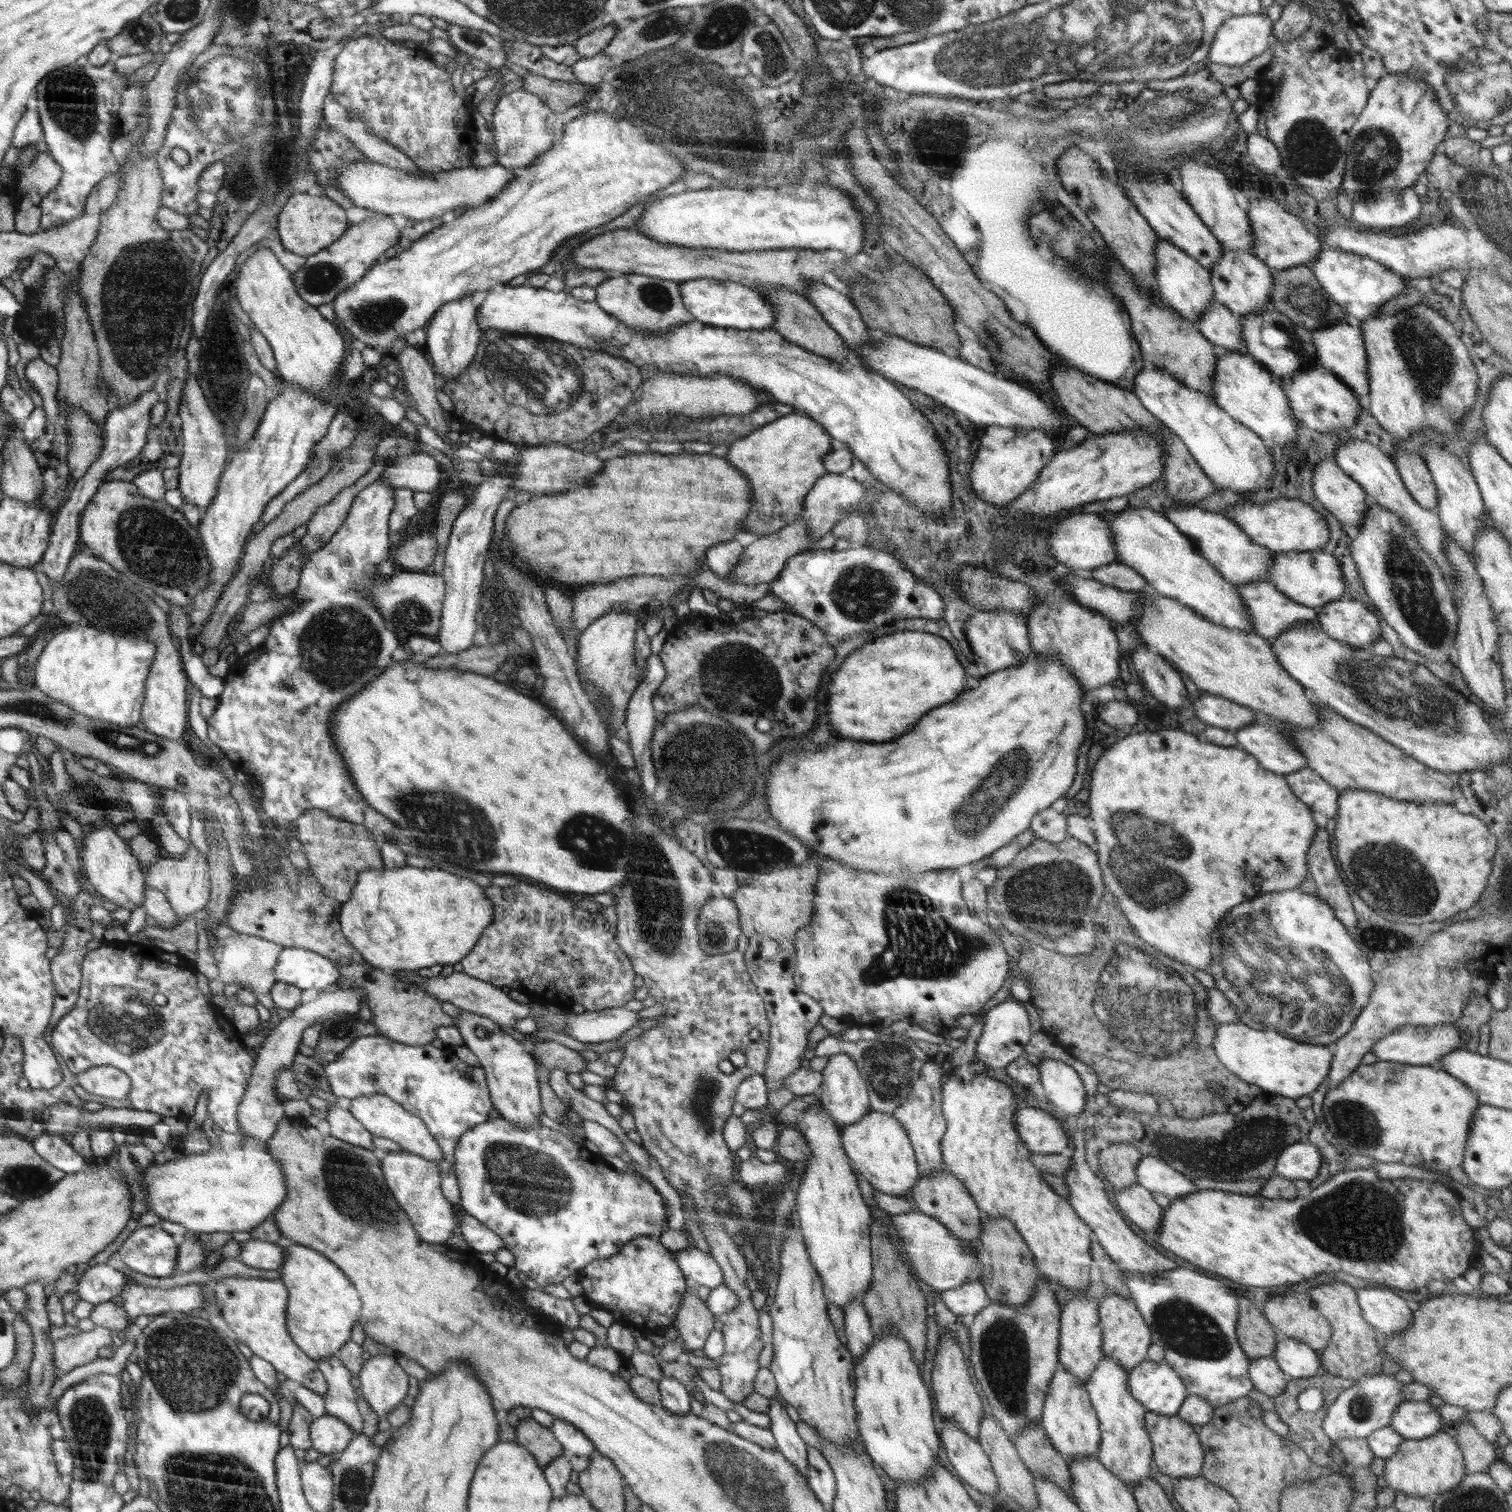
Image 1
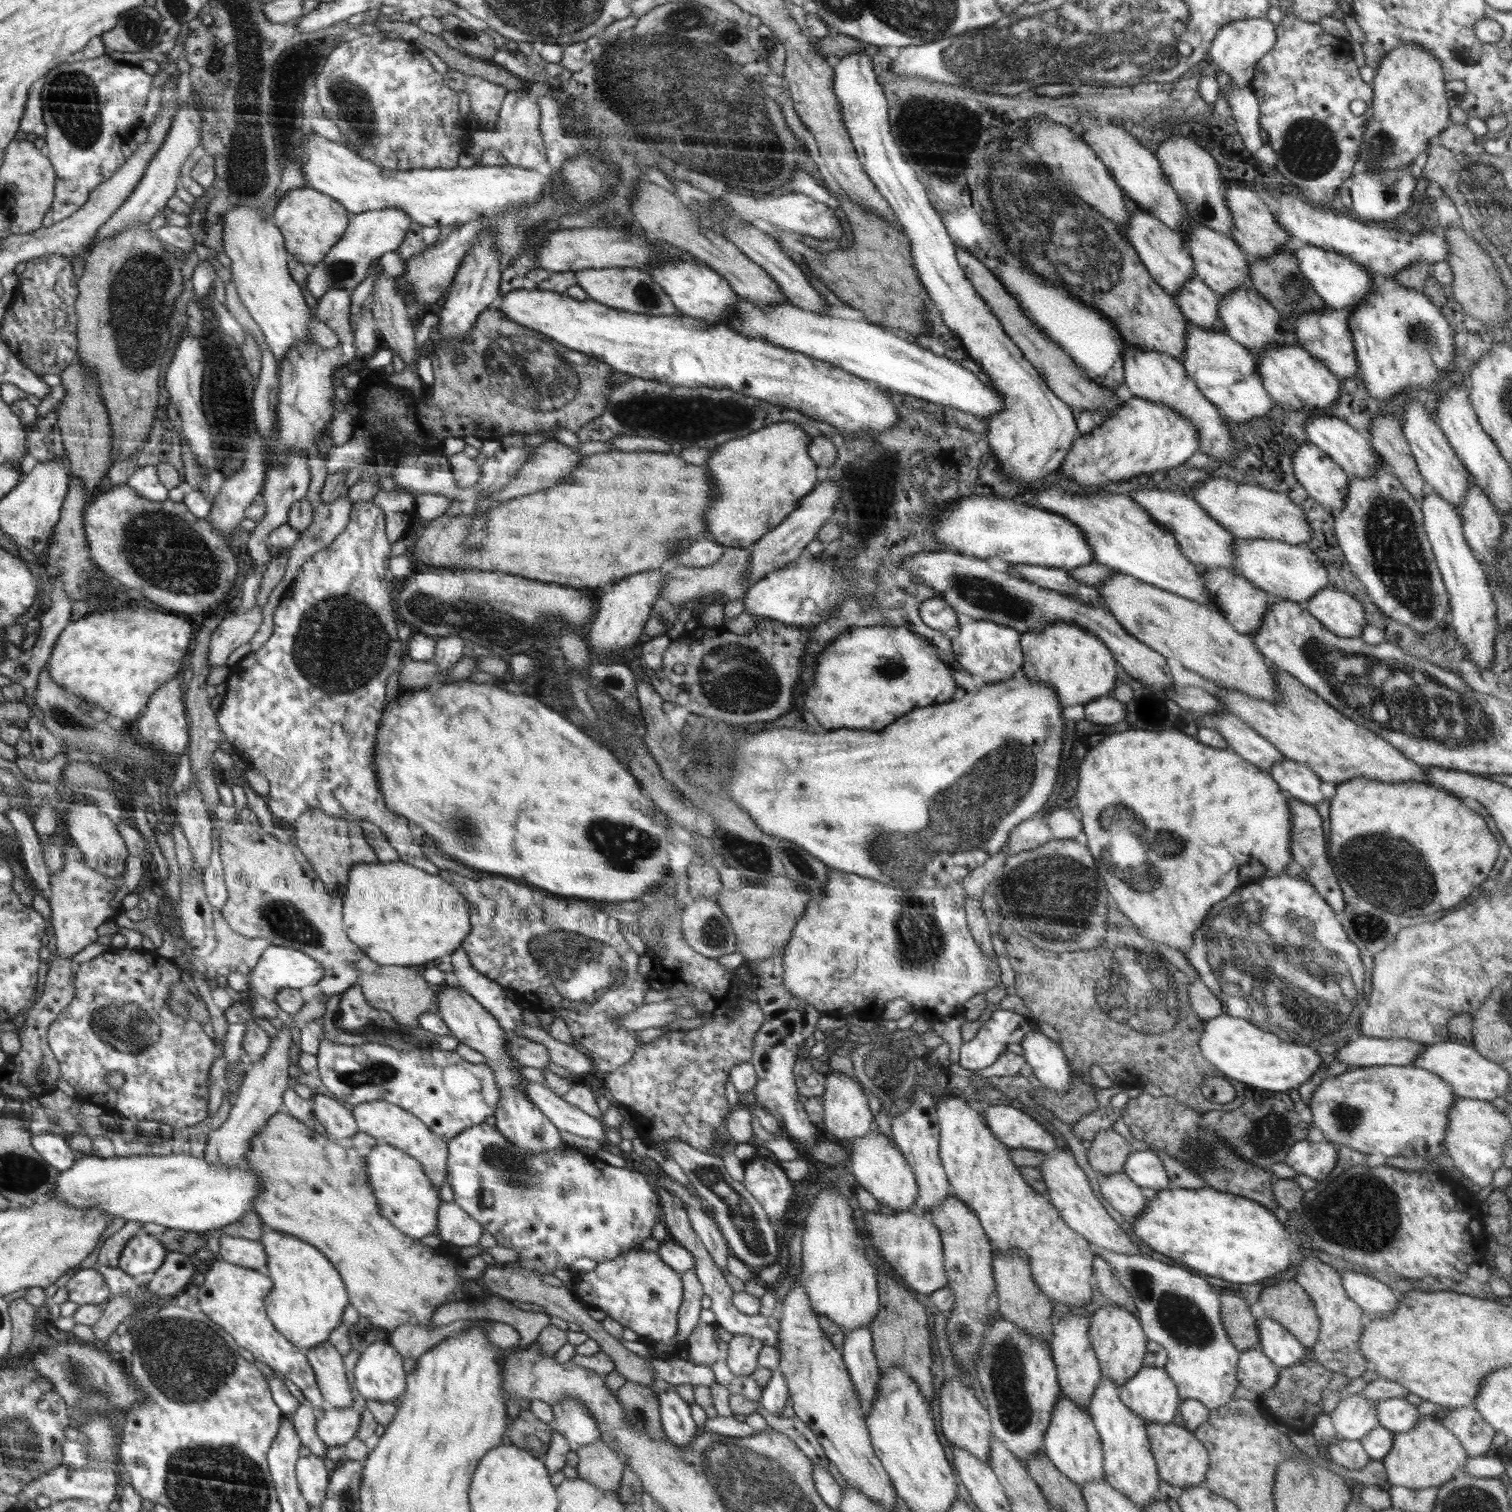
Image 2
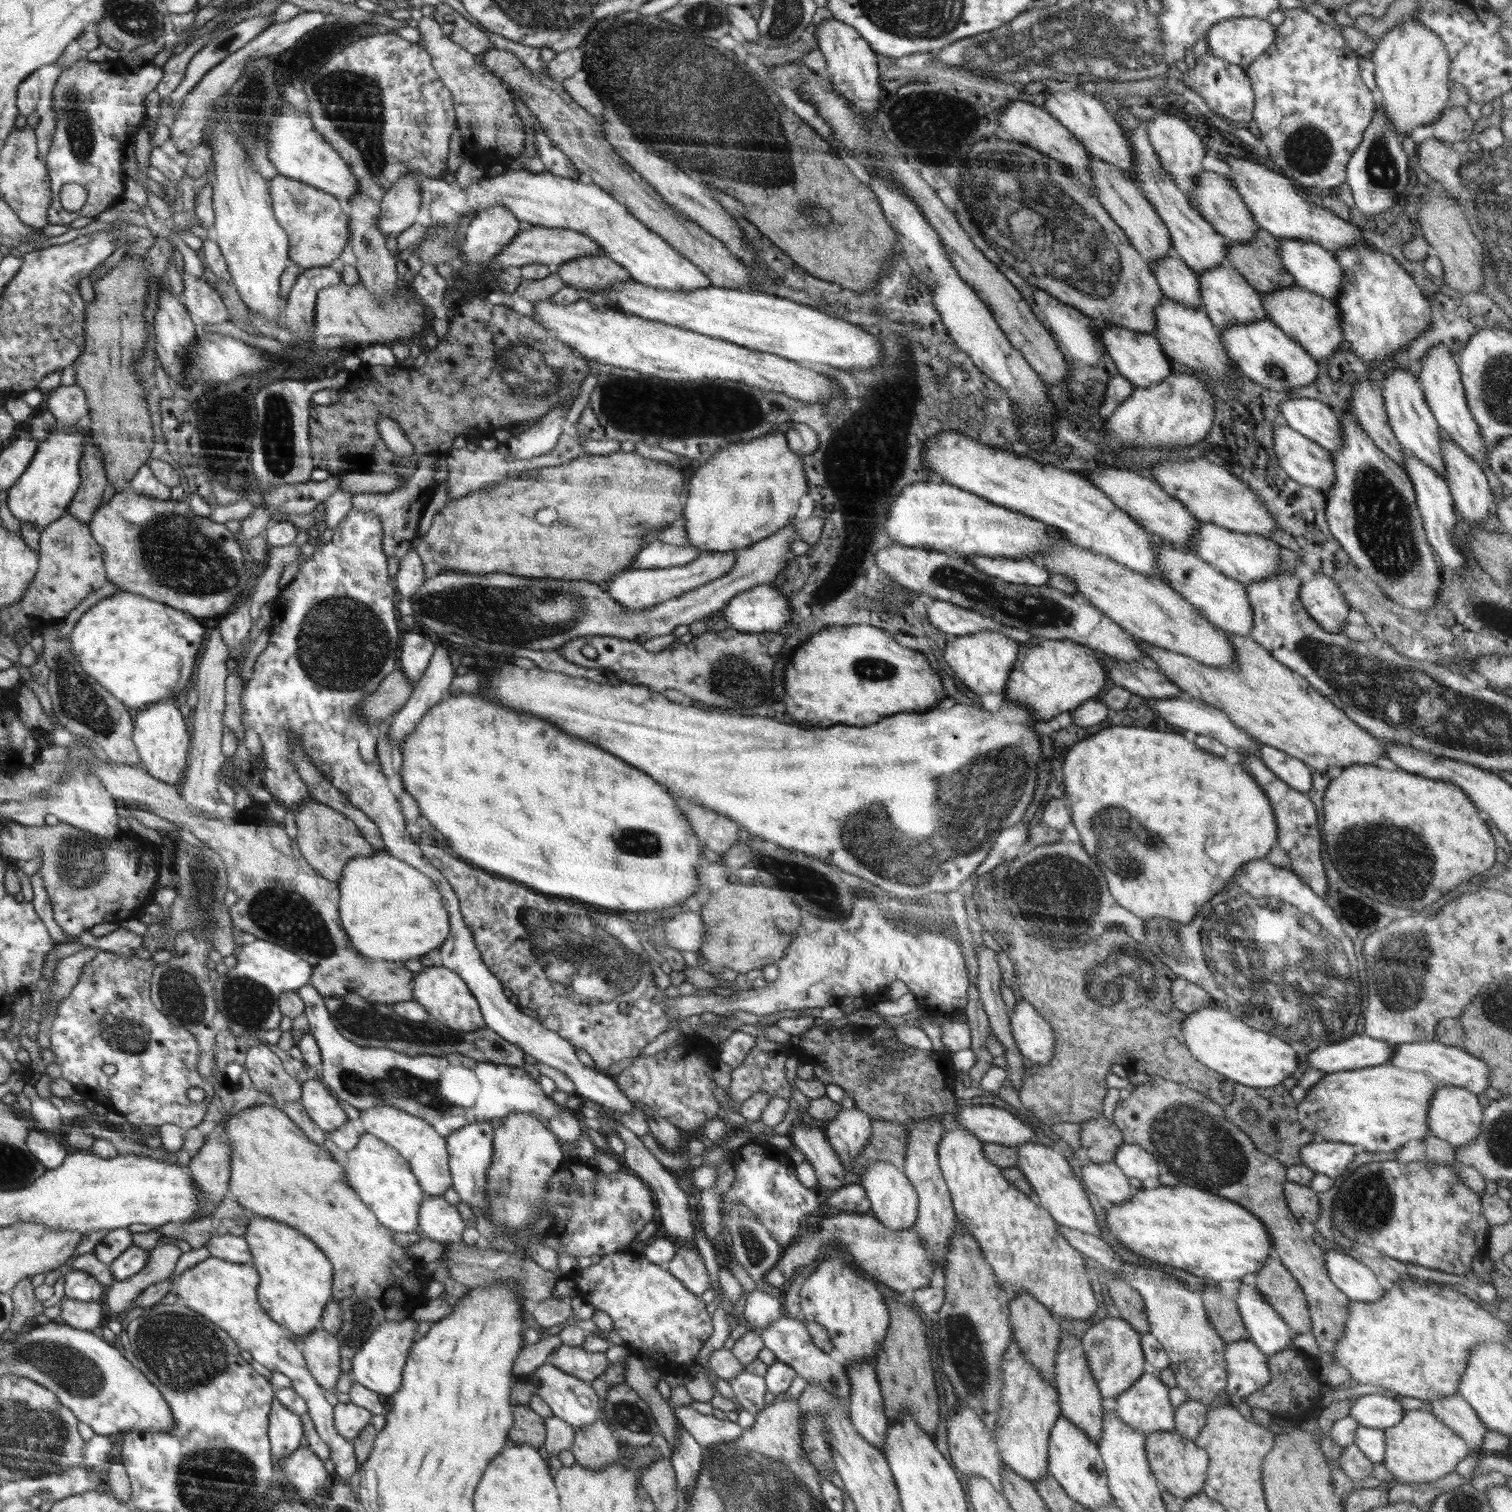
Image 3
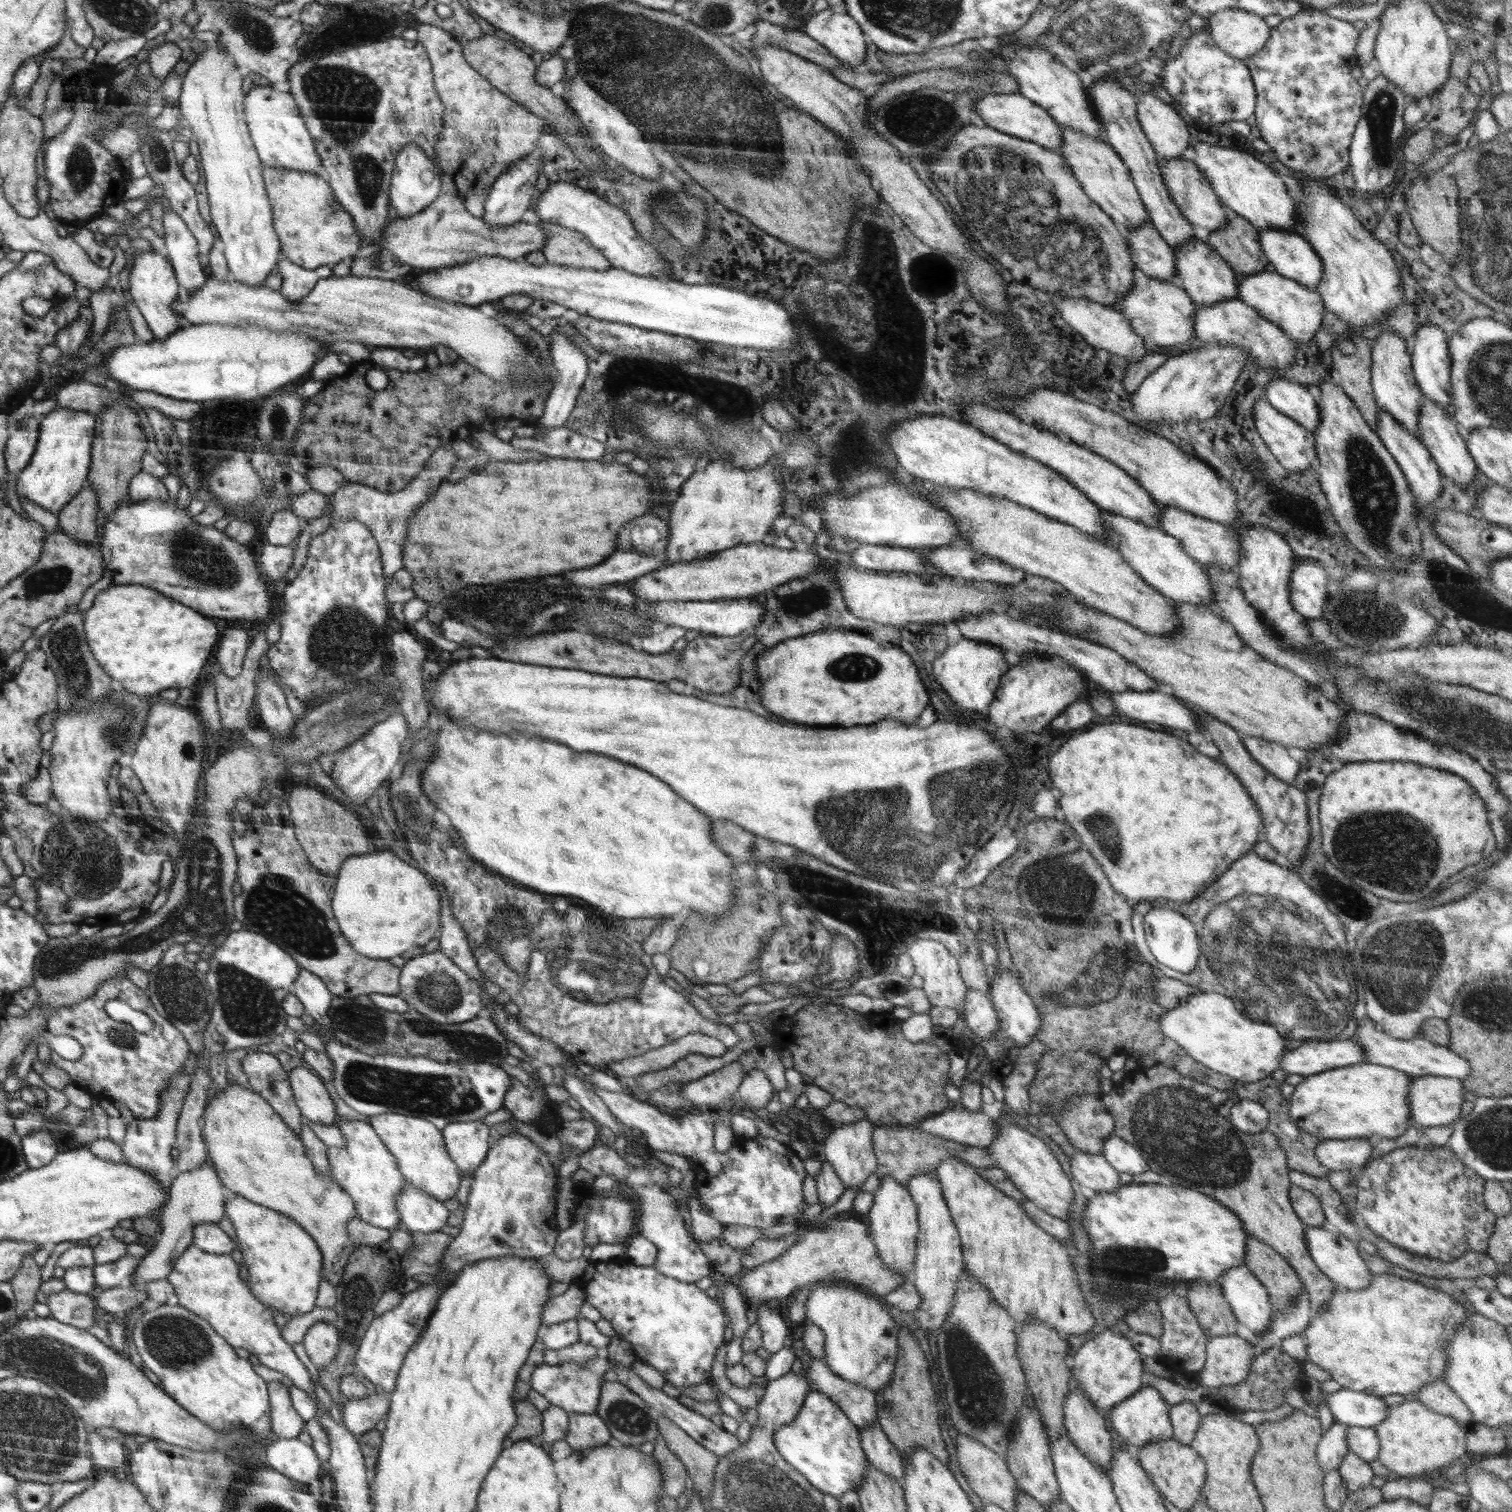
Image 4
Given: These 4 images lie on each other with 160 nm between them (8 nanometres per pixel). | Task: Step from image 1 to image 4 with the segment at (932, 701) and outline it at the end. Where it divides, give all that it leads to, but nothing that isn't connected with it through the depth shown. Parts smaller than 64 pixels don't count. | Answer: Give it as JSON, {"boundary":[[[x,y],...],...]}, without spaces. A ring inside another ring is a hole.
{"boundary":[[[838,629],[818,632],[813,630],[804,636],[787,638],[756,658],[756,672],[762,706],[772,714],[782,716],[784,720],[792,720],[798,724],[848,728],[890,718],[912,725],[925,708],[930,706],[928,690],[931,688],[918,675],[918,668],[910,656],[902,649],[874,640],[865,633]]]}

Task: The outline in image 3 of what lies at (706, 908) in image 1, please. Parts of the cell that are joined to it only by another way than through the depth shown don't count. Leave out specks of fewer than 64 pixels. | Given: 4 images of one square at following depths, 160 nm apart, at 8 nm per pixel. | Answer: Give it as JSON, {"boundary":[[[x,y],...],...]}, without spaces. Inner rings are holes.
{"boundary":[[[685,909],[664,924],[663,939],[665,944],[676,950],[697,951],[701,947],[705,930],[701,914]]]}

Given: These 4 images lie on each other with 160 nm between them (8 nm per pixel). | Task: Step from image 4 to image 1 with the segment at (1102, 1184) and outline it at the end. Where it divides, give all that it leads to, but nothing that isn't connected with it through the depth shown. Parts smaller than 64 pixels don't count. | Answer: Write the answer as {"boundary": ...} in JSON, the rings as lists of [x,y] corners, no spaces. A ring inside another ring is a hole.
{"boundary":[[[1138,1183],[1116,1193],[1116,1208],[1146,1232],[1158,1232],[1163,1212],[1152,1194]]]}

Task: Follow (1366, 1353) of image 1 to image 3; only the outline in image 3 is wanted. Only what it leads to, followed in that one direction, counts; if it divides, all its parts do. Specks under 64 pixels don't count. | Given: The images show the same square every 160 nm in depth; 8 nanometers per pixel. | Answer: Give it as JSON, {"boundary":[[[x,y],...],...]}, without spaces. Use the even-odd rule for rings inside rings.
{"boundary":[[[1154,1073],[1150,1074],[1147,1083],[1136,1085],[1128,1098],[1117,1102],[1113,1113],[1113,1125],[1120,1129],[1125,1144],[1142,1147],[1163,1166],[1164,1171],[1176,1176],[1180,1183],[1184,1180],[1184,1184],[1190,1187],[1233,1201],[1261,1220],[1271,1238],[1273,1255],[1298,1281],[1308,1301],[1312,1320],[1310,1330],[1313,1331],[1320,1348],[1319,1358],[1331,1356],[1337,1340],[1343,1335],[1351,1300],[1330,1280],[1326,1271],[1324,1251],[1313,1243],[1312,1238],[1302,1235],[1299,1221],[1287,1206],[1283,1196],[1284,1183],[1287,1181],[1286,1167],[1274,1158],[1257,1151],[1252,1140],[1242,1132],[1242,1129],[1236,1128],[1230,1120],[1226,1120],[1222,1106],[1218,1106],[1210,1097]]]}

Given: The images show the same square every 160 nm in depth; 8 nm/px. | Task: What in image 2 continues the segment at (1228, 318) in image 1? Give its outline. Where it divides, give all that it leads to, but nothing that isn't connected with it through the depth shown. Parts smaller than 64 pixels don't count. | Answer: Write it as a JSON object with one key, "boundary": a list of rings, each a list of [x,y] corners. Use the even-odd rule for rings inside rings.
{"boundary":[[[1197,275],[1187,280],[1184,286],[1177,290],[1174,300],[1192,324],[1203,329],[1225,332],[1220,315],[1218,315],[1220,296],[1206,286]]]}

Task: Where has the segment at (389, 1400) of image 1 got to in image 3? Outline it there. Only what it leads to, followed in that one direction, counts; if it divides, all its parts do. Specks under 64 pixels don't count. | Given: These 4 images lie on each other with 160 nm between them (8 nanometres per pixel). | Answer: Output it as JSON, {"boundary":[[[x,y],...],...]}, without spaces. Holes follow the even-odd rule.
{"boundary":[[[411,1313],[401,1322],[384,1321],[353,1356],[352,1379],[378,1394],[392,1396],[402,1384],[404,1362],[408,1358],[414,1336],[416,1336],[416,1318]]]}

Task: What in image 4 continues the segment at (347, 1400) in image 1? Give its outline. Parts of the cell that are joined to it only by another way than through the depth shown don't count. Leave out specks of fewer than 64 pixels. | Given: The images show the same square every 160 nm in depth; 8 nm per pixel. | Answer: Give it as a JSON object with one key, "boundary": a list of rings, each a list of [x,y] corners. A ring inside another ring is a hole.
{"boundary":[[[317,1322],[311,1326],[302,1343],[308,1358],[319,1371],[328,1366],[338,1354],[337,1330],[331,1322]]]}

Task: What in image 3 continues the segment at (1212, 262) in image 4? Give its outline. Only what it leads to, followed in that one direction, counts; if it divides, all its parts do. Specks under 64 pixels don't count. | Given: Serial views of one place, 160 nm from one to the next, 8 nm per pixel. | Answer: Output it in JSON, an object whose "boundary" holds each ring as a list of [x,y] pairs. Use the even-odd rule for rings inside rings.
{"boundary":[[[1226,258],[1221,265],[1206,269],[1197,274],[1200,287],[1200,309],[1204,310],[1207,318],[1217,328],[1222,330],[1238,323],[1250,321],[1269,320],[1264,307],[1262,307],[1262,294],[1248,284],[1248,281],[1230,264]]]}

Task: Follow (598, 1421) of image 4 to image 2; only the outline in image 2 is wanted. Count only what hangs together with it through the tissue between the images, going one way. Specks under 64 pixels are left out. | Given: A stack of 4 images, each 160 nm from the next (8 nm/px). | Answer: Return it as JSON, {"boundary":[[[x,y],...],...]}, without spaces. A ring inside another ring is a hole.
{"boundary":[[[602,1438],[574,1450],[579,1456],[576,1470],[603,1493],[619,1494],[625,1463],[618,1452]]]}

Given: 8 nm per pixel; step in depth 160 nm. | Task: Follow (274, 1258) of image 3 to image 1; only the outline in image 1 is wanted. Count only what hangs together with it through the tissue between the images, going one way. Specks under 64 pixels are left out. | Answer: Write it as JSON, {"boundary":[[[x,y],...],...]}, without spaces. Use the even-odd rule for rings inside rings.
{"boundary":[[[296,1243],[285,1250],[286,1262],[280,1268],[280,1281],[290,1284],[290,1336],[298,1340],[308,1356],[325,1359],[340,1350],[350,1338],[350,1330],[361,1318],[361,1295],[346,1274],[327,1255]]]}

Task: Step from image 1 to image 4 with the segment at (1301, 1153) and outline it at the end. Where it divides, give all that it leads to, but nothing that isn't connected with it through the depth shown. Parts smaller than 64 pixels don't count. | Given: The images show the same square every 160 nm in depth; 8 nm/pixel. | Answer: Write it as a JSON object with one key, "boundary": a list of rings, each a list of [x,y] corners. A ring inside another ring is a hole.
{"boundary":[[[1352,1138],[1348,1140],[1326,1139],[1314,1148],[1316,1160],[1330,1171],[1344,1171],[1368,1163],[1376,1143]]]}

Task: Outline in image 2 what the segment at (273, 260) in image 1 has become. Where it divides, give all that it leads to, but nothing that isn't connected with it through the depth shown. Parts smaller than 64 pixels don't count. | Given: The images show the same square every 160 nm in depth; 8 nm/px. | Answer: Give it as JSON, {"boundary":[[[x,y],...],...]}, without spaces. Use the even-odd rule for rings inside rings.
{"boundary":[[[236,206],[223,219],[223,224],[226,225],[224,230],[222,230],[223,251],[231,260],[231,280],[235,284],[240,301],[248,310],[251,318],[261,328],[267,345],[274,353],[275,358],[282,362],[289,348],[300,341],[310,341],[325,349],[338,346],[340,338],[337,333],[316,319],[314,310],[310,309],[305,302],[302,289],[290,276],[286,263],[288,258],[290,258],[290,254],[285,248],[285,240],[282,233],[274,226],[274,220],[262,216],[261,210],[250,208],[250,206]]]}

